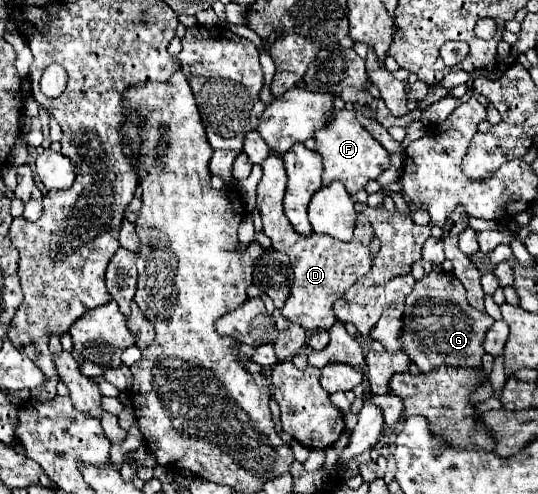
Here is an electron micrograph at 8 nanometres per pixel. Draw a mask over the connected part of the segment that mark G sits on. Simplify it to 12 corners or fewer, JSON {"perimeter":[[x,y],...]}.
{"perimeter":[[454,274],[406,298],[402,344],[428,374],[480,368],[494,320]]}

